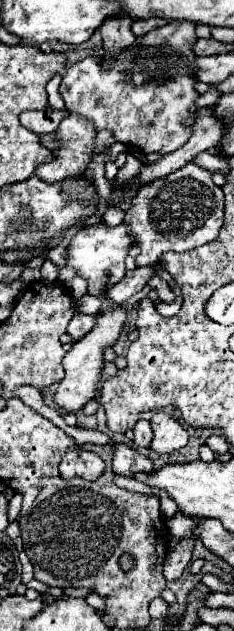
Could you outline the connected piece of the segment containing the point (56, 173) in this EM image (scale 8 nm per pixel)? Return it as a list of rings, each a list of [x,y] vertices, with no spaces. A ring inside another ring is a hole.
[[[68,114],[59,124],[59,150],[55,160],[49,164],[39,164],[35,174],[43,182],[61,182],[65,178],[81,176],[93,154],[95,128],[75,114]]]

